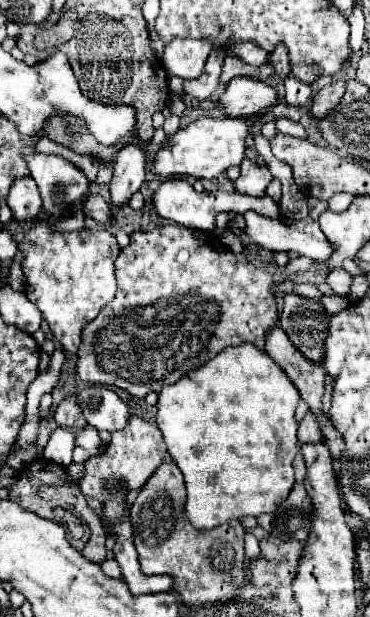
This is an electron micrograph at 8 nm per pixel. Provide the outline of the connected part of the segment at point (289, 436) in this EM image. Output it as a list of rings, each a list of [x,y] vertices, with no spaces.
[[[253,344],[225,348],[183,380],[165,386],[157,400],[157,426],[163,432],[173,462],[185,476],[189,522],[197,530],[209,530],[245,516],[271,514],[287,498],[295,484],[293,461],[297,456],[295,410],[301,396],[285,372]]]

